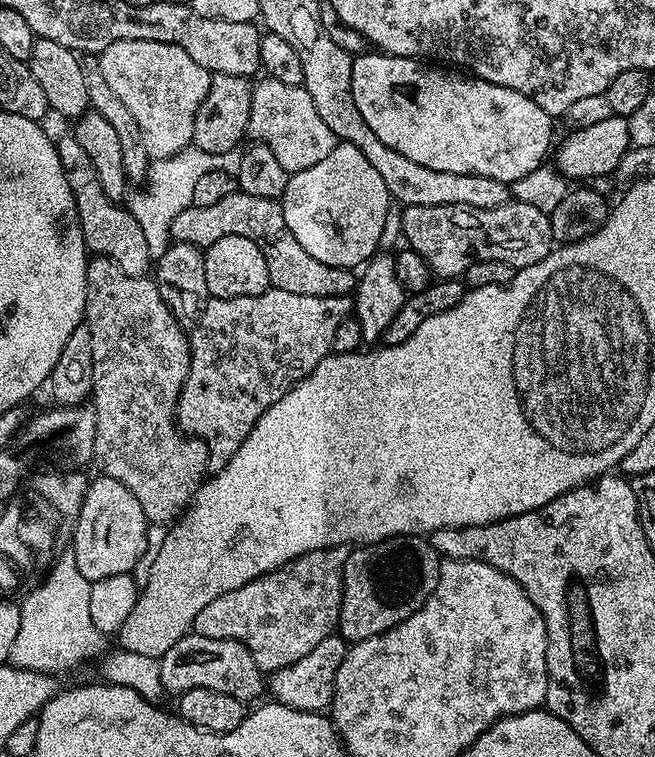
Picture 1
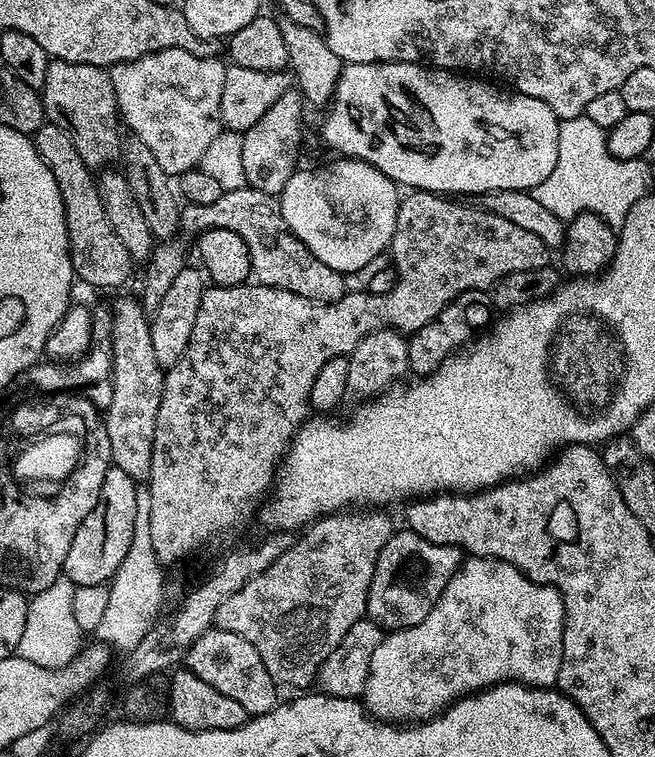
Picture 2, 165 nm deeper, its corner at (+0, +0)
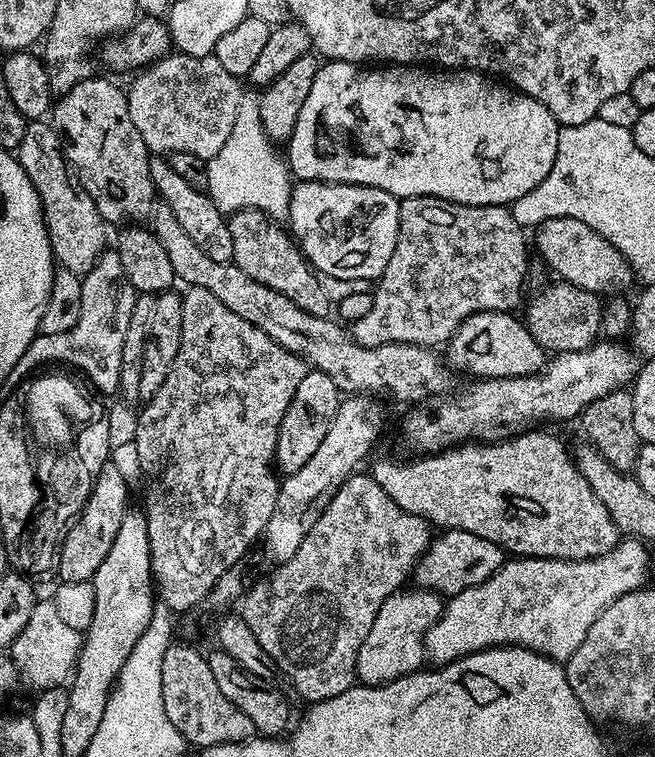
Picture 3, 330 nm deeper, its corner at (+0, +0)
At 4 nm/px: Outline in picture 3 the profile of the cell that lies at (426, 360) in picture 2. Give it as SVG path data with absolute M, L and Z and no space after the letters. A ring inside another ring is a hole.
M479 312L466 318L466 322L462 322L462 326L458 326L458 330L446 345L447 363L453 369L456 367L458 371L465 372L466 375L470 376L469 378L505 379L508 376L537 375L545 367L546 352L531 337L525 321L520 318L515 320L514 317L512 312Z

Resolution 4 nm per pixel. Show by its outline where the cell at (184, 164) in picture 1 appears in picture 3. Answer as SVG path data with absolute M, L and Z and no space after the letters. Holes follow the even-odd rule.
M241 95L238 118L234 118L234 130L230 138L208 159L208 187L212 201L220 211L231 214L243 208L257 208L273 218L289 215L290 198L294 187L293 177L285 157L276 153L277 145L268 139L260 121L260 102L255 95Z

